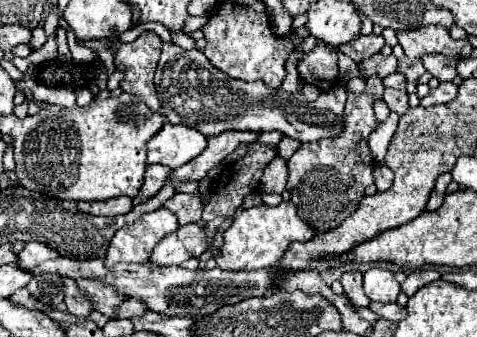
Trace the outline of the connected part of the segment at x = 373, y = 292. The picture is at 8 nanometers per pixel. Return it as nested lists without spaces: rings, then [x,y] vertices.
[[[379,266],[365,272],[363,286],[369,300],[377,300],[377,302],[395,302],[397,294],[401,292],[399,282],[395,280],[395,274]]]

